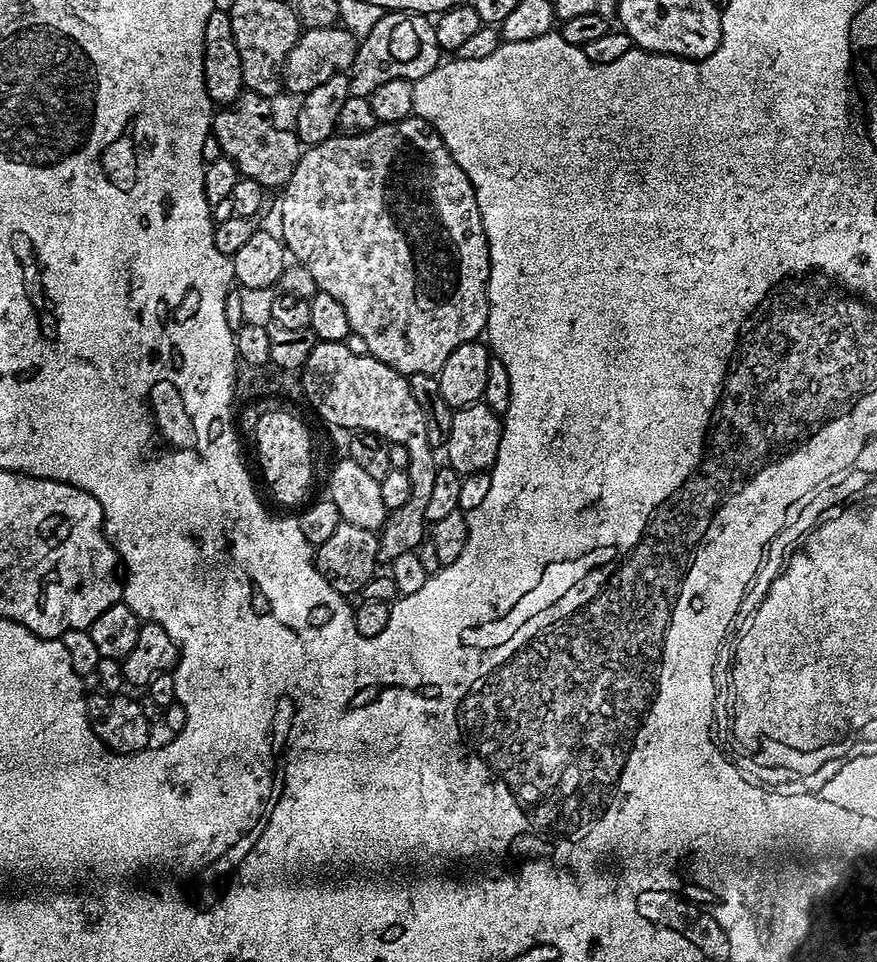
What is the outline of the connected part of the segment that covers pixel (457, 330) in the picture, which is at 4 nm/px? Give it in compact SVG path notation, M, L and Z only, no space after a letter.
M415 114L402 122L393 124L377 123L374 130L357 136L335 135L326 142L305 147L300 154L298 166L294 166L294 174L290 174L288 183L282 189L278 202L294 204L296 220L310 220L310 236L318 240L318 282L319 291L330 294L346 310L346 318L350 318L352 333L363 337L367 343L368 355L378 362L390 366L407 378L414 374L430 374L436 376L442 370L446 358L458 350L466 342L477 339L488 326L488 279L490 278L490 250L488 239L482 226L482 218L478 210L478 202L474 194L474 186L470 178L454 162L446 142L427 124L422 117Z

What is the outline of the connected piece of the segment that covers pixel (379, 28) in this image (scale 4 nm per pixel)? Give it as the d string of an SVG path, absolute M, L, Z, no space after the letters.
M385 11L385 14L359 41L357 56L347 73L348 90L353 96L369 96L378 86L393 78L418 81L441 63L442 49L438 46L435 23L418 12Z

